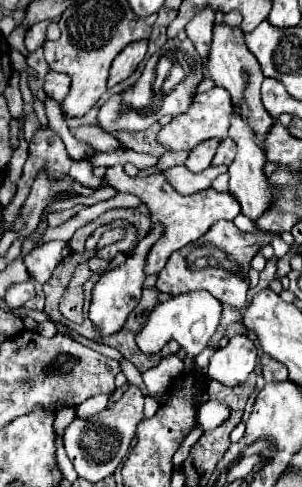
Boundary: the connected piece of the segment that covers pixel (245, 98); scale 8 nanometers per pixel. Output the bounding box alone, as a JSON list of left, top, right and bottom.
[208,24,276,148]

